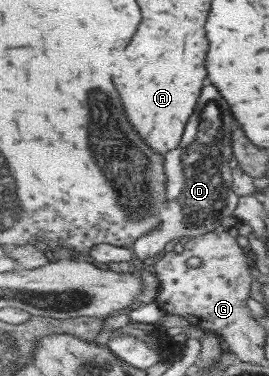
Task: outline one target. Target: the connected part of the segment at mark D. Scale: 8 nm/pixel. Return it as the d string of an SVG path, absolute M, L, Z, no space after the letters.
M214 85L204 87L204 95L200 97L200 103L196 107L196 115L192 115L188 127L184 130L184 135L180 146L166 152L166 174L168 174L168 209L159 217L159 224L154 227L152 233L140 237L135 241L132 249L135 255L143 262L148 259L156 259L160 253L164 253L166 245L172 239L181 239L184 235L204 235L214 230L222 224L226 218L234 215L234 210L239 205L239 195L234 191L233 168L230 167L232 157L235 157L232 147L232 111L226 101L222 101L222 95L216 91Z

